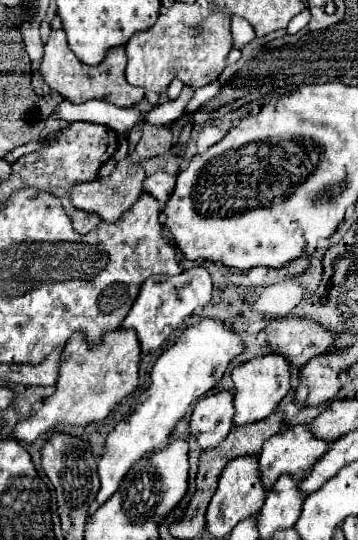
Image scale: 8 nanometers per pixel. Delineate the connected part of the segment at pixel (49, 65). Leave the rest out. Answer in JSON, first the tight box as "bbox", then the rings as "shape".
{"bbox":[41,29,145,107],"shape":[[[53,29],[49,41],[45,43],[45,55],[41,61],[41,75],[49,83],[49,87],[57,93],[61,93],[65,99],[71,103],[85,103],[91,99],[101,99],[101,101],[111,101],[119,107],[131,107],[133,103],[139,103],[145,97],[143,87],[133,87],[125,79],[125,49],[115,47],[109,49],[105,59],[99,65],[85,65],[81,63],[75,53],[67,45],[67,35],[63,29]]]}

